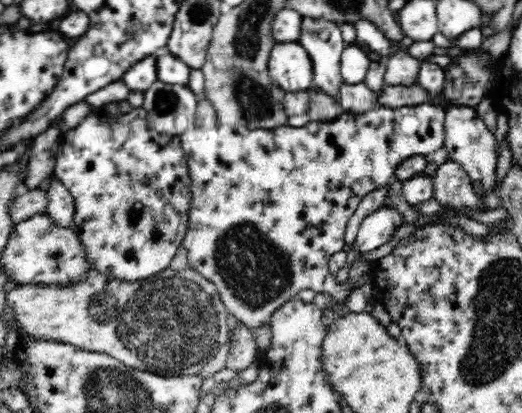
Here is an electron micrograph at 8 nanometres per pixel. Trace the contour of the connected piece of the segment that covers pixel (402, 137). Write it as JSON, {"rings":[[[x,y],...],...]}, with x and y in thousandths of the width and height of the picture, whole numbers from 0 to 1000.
{"rings":[[[916,114],[914,119],[885,123],[881,131],[866,138],[864,145],[866,150],[849,165],[851,182],[854,182],[854,199],[851,203],[851,218],[845,225],[847,247],[841,252],[805,252],[805,257],[774,257],[762,264],[728,257],[697,278],[678,278],[659,266],[651,281],[636,291],[621,295],[594,293],[586,305],[579,305],[579,310],[548,305],[525,317],[502,312],[481,315],[475,305],[469,305],[466,293],[444,303],[437,303],[435,298],[412,300],[406,308],[368,310],[341,332],[345,334],[356,387],[360,390],[362,429],[366,436],[362,540],[347,586],[349,596],[356,600],[358,644],[379,656],[391,673],[410,683],[433,751],[458,777],[458,785],[467,787],[487,804],[517,775],[519,760],[525,760],[525,753],[533,743],[538,743],[556,724],[567,722],[571,707],[582,702],[582,697],[596,697],[611,712],[630,714],[649,736],[659,734],[663,722],[670,717],[670,709],[676,705],[670,685],[651,685],[644,663],[636,663],[628,637],[636,615],[655,608],[655,596],[661,591],[659,569],[665,538],[686,506],[690,489],[713,460],[747,446],[755,436],[755,412],[778,383],[801,373],[818,375],[851,356],[854,324],[852,283],[856,281],[856,264],[864,254],[866,259],[874,254],[875,259],[912,262],[921,245],[929,245],[935,237],[944,213],[952,208],[958,143],[946,138],[946,131],[941,131],[937,123]]]}

